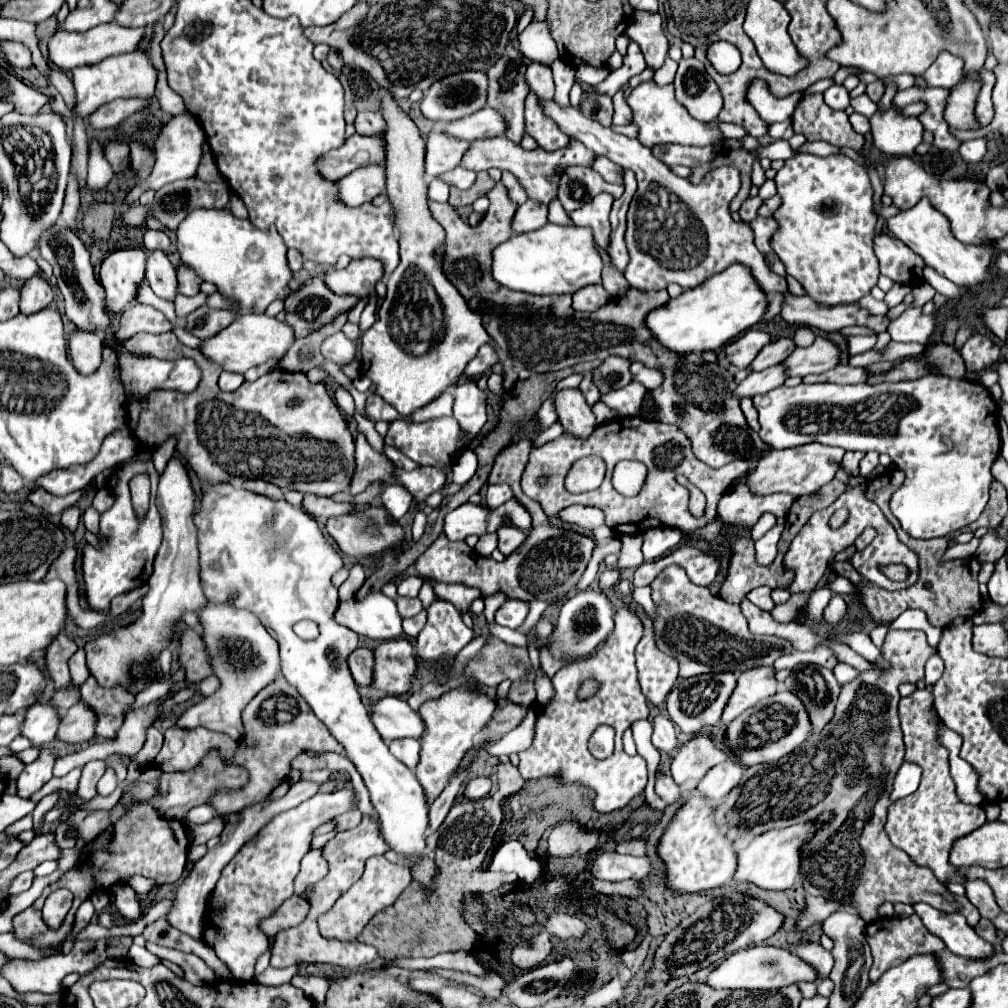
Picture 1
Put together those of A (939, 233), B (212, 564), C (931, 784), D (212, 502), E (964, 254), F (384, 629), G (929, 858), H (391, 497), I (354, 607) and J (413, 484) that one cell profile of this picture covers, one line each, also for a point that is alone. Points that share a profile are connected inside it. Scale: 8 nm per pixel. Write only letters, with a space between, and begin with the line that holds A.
A E
B D
C G
F I
H
J

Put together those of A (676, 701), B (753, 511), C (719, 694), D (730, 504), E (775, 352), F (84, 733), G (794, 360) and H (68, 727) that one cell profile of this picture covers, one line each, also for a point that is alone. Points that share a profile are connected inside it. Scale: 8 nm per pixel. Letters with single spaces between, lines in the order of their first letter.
A C
B D
E
F H
G

